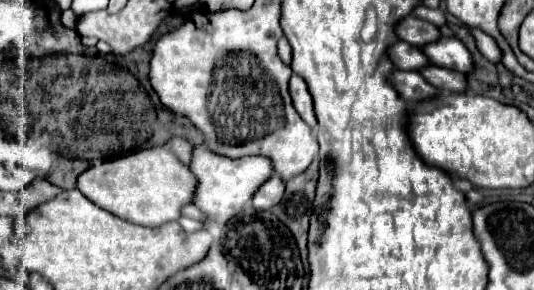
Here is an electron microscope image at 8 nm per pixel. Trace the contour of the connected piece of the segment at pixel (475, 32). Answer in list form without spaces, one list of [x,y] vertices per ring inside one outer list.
[[[471,28],[471,34],[475,38],[478,50],[485,58],[493,63],[501,61],[502,53],[496,41],[478,28]]]

